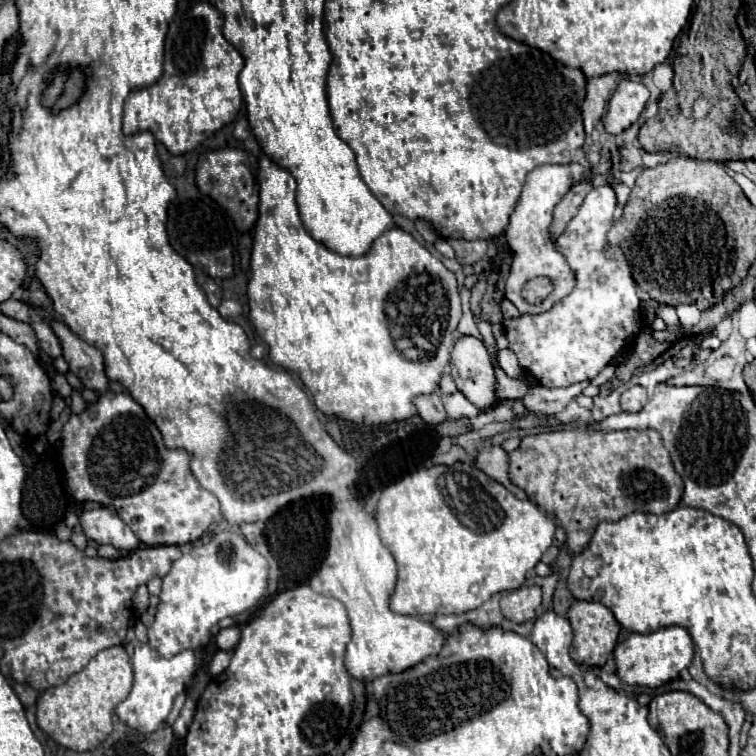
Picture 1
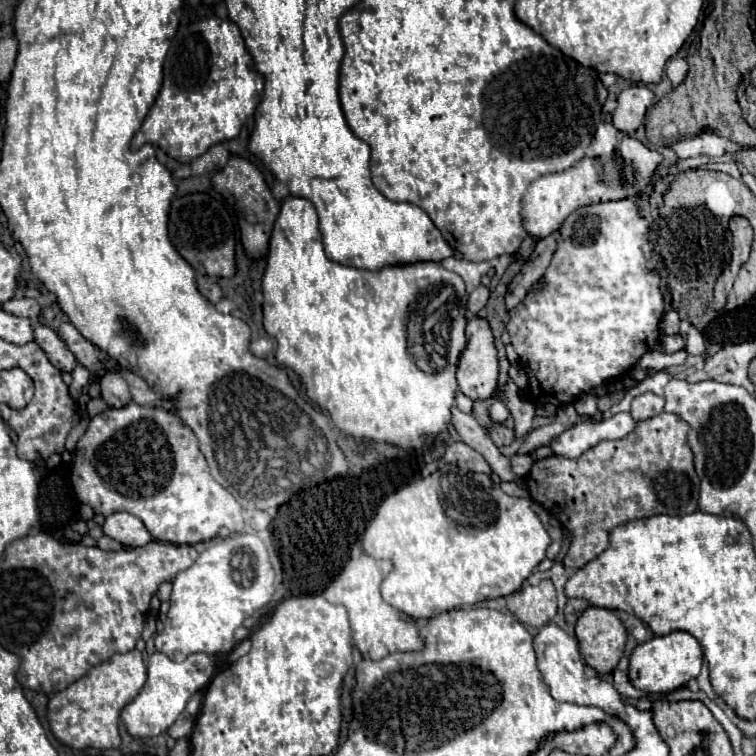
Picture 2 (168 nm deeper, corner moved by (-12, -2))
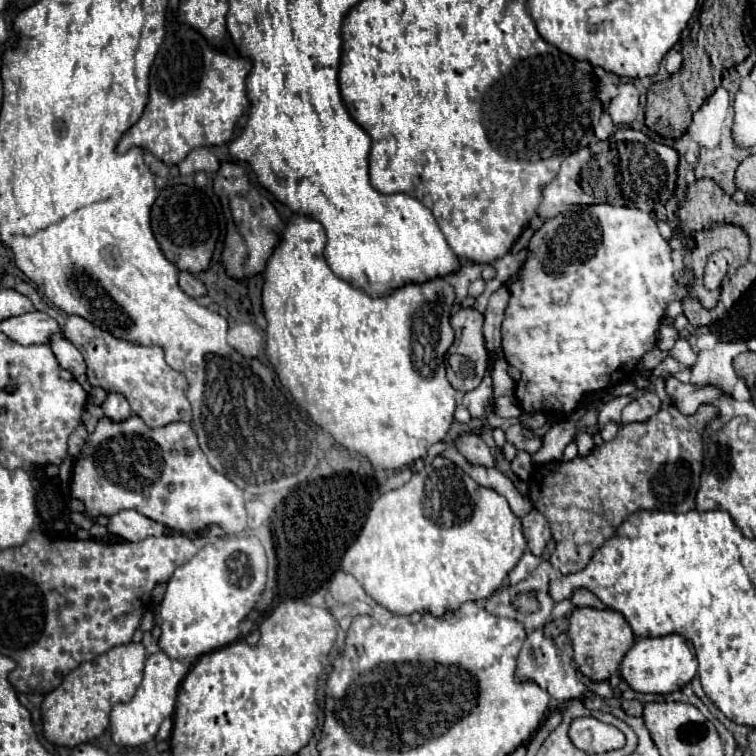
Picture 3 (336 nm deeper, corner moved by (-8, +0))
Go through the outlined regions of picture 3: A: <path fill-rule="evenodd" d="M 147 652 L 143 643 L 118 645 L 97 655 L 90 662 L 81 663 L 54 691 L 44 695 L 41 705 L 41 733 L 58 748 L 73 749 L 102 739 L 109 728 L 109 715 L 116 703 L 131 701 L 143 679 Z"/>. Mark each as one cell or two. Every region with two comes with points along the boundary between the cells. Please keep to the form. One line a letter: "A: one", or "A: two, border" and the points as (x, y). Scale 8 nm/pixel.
A: one

